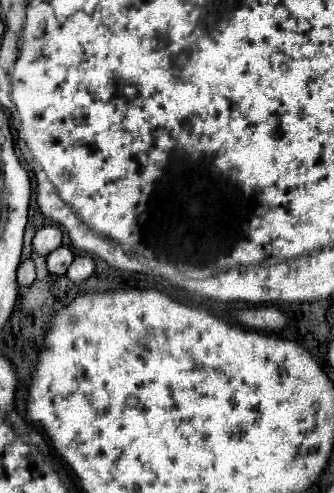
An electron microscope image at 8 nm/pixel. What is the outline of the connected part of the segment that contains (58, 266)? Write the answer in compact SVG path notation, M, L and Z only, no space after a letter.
M61 246L47 256L47 268L51 274L57 274L57 276L63 276L71 262L73 262L73 252L67 246Z

